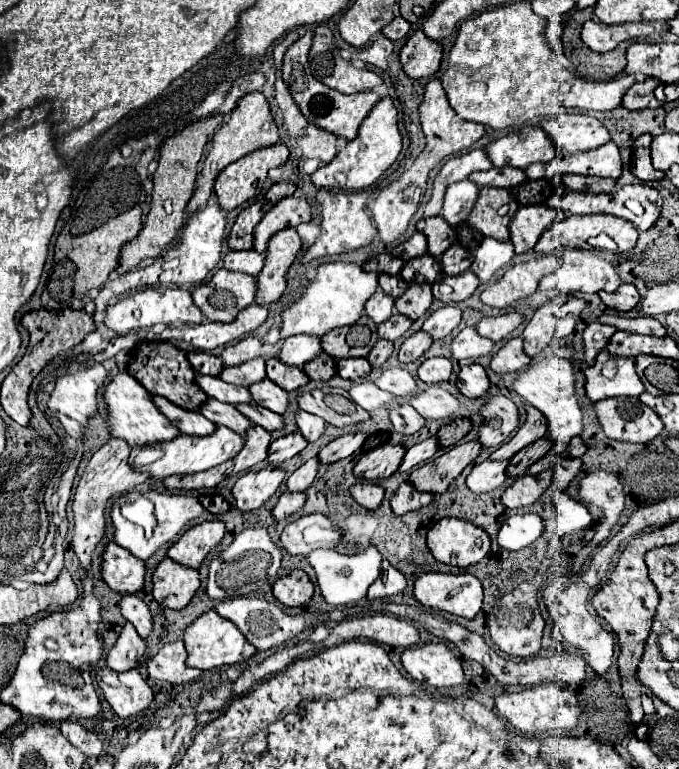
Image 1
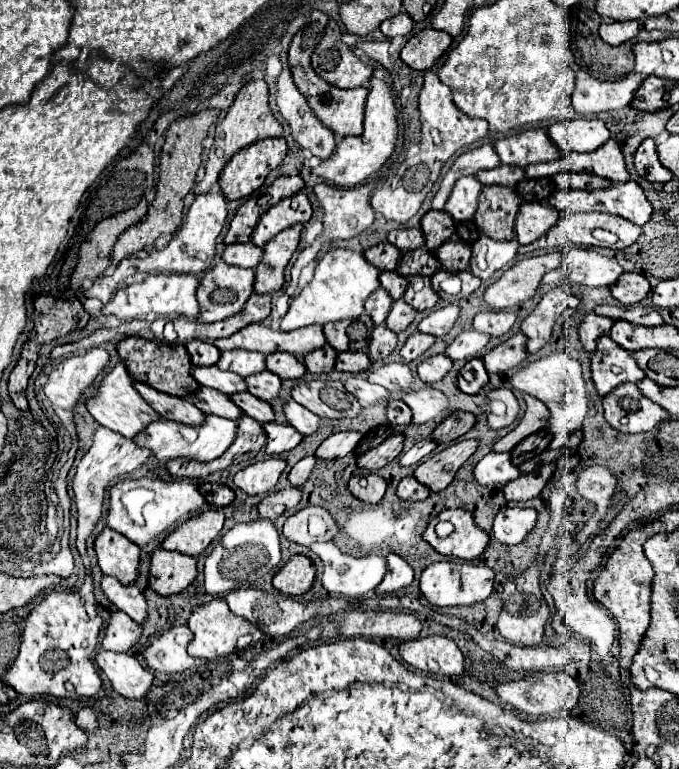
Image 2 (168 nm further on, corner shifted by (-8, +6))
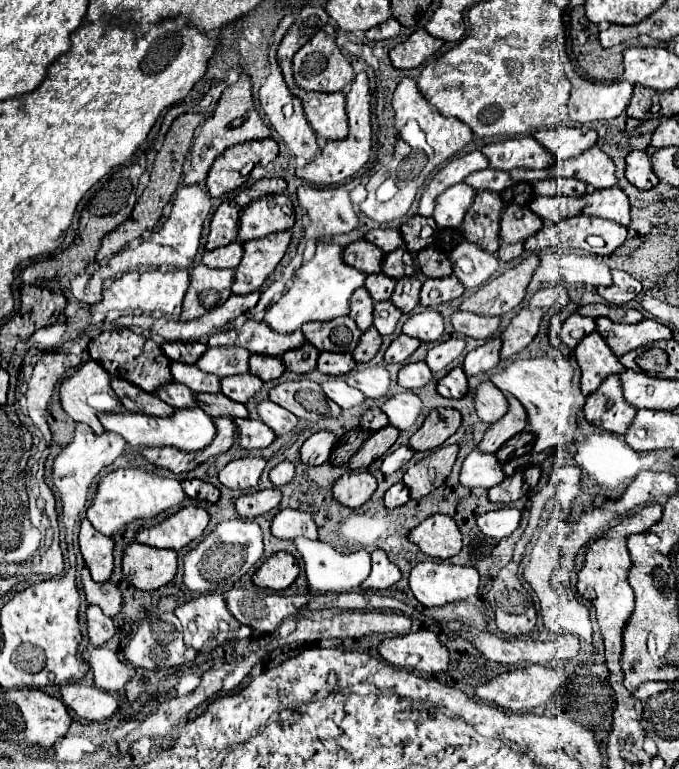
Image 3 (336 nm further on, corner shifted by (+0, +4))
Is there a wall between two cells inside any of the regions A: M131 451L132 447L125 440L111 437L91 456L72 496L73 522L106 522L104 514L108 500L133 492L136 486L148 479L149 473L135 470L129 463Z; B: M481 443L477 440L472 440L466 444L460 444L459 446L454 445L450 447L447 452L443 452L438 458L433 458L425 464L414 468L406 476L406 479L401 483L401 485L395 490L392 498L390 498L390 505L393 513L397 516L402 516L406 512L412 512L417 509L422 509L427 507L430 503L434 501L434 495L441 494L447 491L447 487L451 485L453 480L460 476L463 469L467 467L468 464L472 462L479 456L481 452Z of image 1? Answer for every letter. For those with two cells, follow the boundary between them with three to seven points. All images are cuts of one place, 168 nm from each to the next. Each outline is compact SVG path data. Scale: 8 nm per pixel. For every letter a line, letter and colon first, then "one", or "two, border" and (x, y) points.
A: one
B: two, border (406, 479), (419, 491), (425, 491), (433, 495)

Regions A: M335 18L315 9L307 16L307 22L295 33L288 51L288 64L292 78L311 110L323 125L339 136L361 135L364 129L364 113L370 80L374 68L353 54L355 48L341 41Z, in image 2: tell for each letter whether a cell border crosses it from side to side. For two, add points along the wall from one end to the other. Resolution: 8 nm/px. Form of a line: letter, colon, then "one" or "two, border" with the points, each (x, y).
A: two, border (331, 17), (310, 55), (312, 68), (336, 87), (368, 86)

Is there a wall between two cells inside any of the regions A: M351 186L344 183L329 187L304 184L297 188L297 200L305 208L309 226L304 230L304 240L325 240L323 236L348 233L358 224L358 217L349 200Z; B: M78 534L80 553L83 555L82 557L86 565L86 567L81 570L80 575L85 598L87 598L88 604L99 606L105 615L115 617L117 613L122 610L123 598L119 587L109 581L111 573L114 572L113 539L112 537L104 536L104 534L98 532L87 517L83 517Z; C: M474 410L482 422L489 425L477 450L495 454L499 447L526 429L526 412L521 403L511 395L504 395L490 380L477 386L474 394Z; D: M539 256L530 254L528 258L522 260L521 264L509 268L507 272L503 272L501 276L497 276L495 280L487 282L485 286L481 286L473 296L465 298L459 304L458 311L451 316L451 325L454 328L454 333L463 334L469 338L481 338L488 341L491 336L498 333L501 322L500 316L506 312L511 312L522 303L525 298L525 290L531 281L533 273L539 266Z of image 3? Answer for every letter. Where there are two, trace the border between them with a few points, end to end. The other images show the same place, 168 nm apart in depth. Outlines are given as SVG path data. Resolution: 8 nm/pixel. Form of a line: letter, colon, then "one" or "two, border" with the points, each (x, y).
A: one
B: two, border (86, 566), (88, 572), (96, 581), (108, 581)
C: two, border (506, 395), (507, 408), (505, 412), (489, 423)
D: two, border (458, 311), (473, 311), (481, 315), (496, 315), (499, 317)

